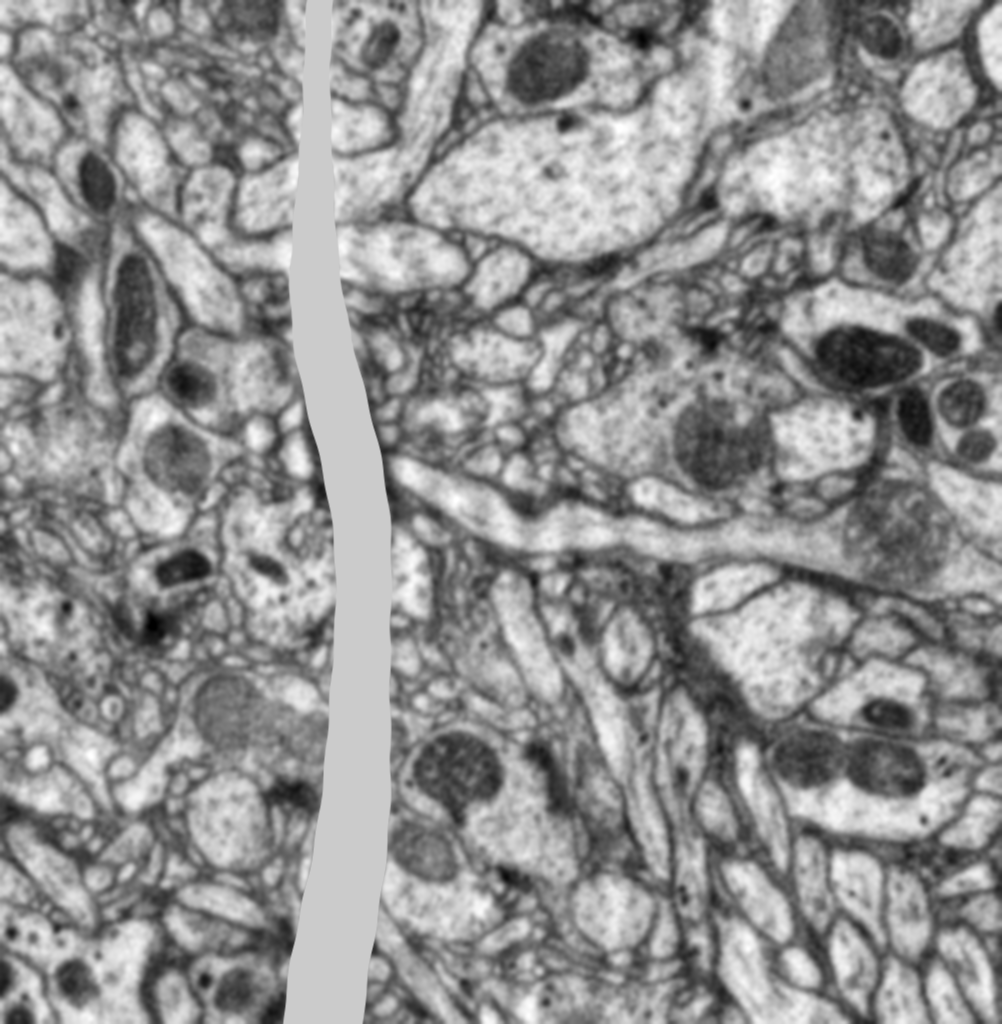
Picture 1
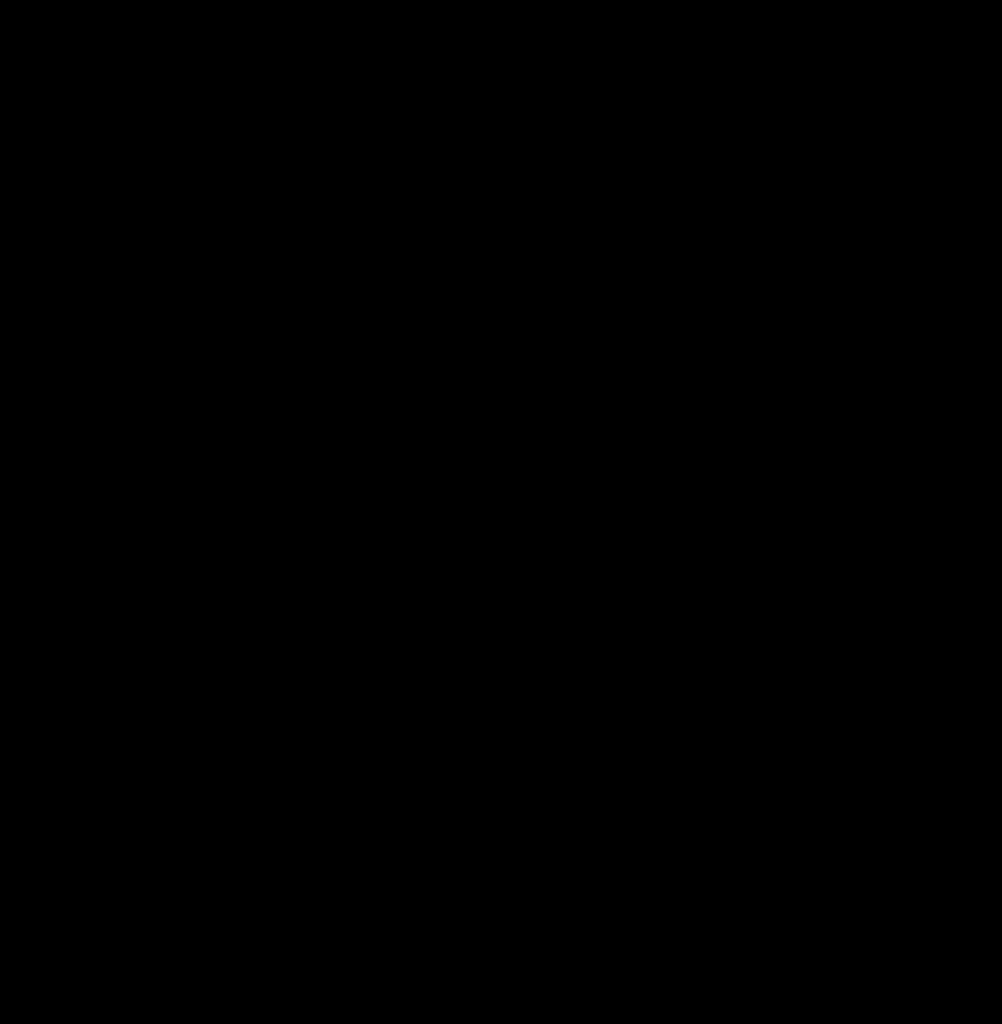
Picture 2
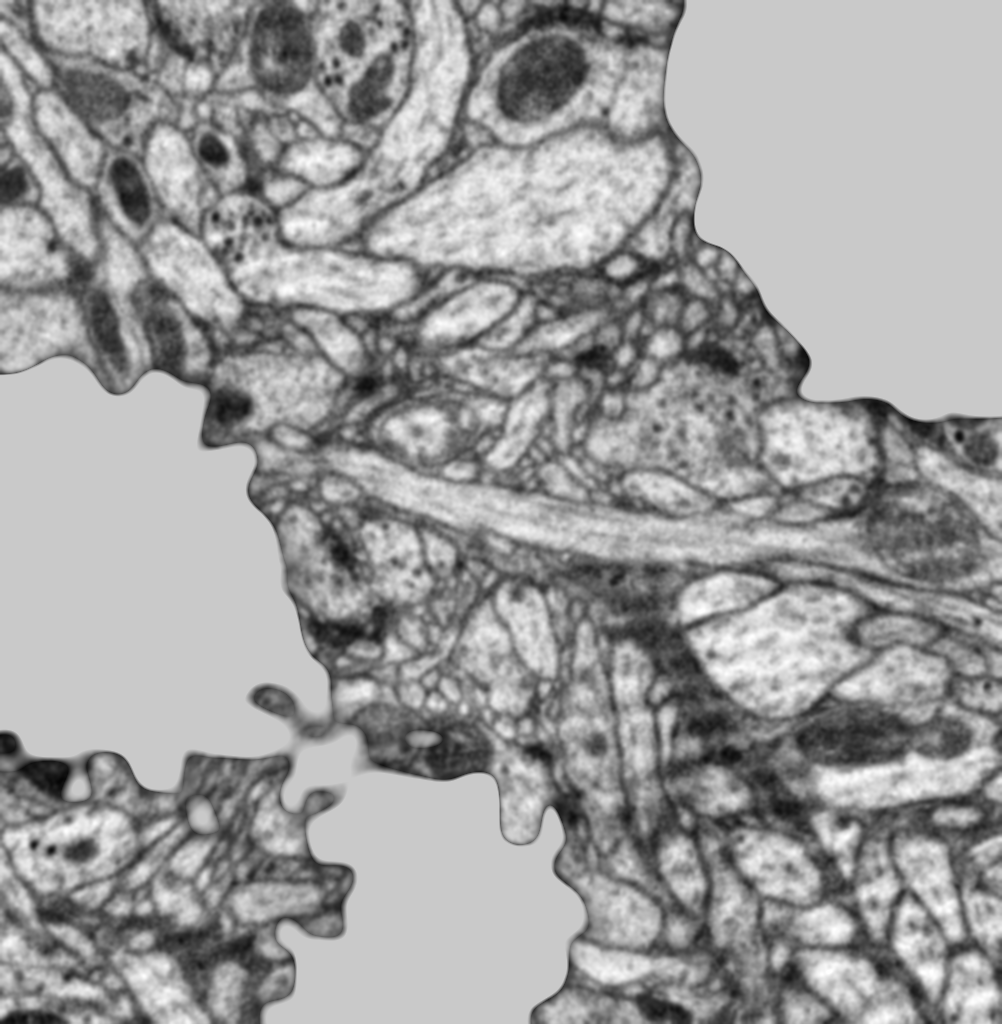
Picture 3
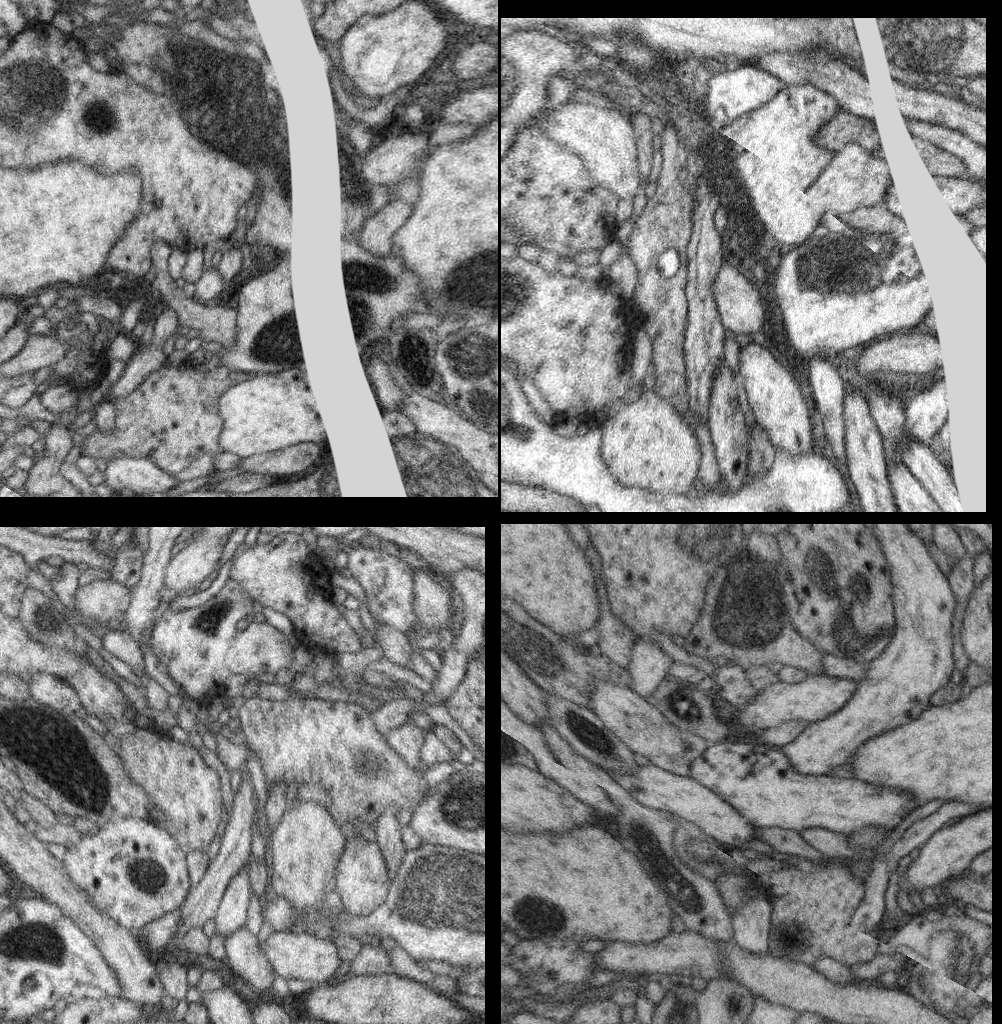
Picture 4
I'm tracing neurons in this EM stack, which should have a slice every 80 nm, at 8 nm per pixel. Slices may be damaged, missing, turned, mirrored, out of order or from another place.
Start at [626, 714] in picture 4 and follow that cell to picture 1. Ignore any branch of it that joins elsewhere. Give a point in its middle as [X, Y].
[139, 147]

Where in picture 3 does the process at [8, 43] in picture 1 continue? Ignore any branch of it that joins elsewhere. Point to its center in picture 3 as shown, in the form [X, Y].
[28, 56]

